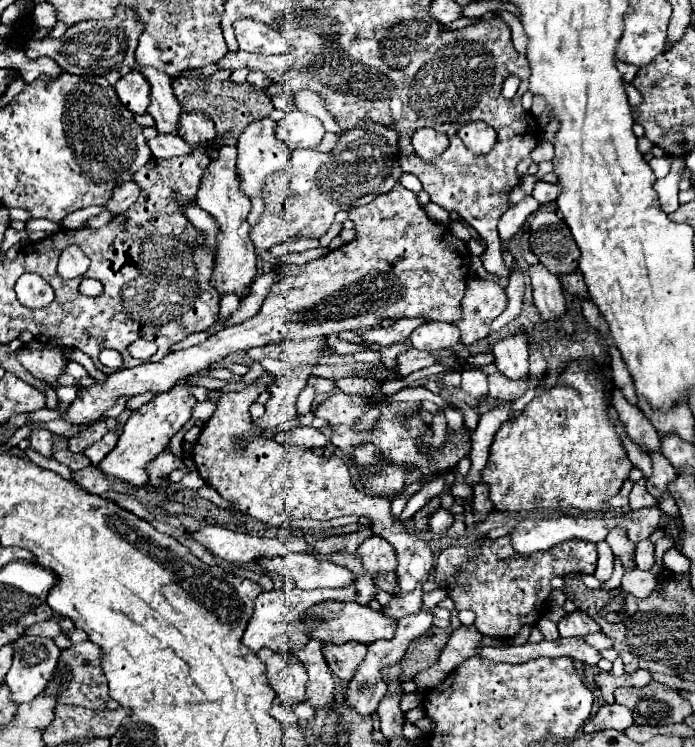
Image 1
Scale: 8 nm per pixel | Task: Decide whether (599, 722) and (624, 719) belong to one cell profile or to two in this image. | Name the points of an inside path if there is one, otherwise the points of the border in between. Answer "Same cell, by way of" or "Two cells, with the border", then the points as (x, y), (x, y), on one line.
Same cell, by way of (612, 722)

